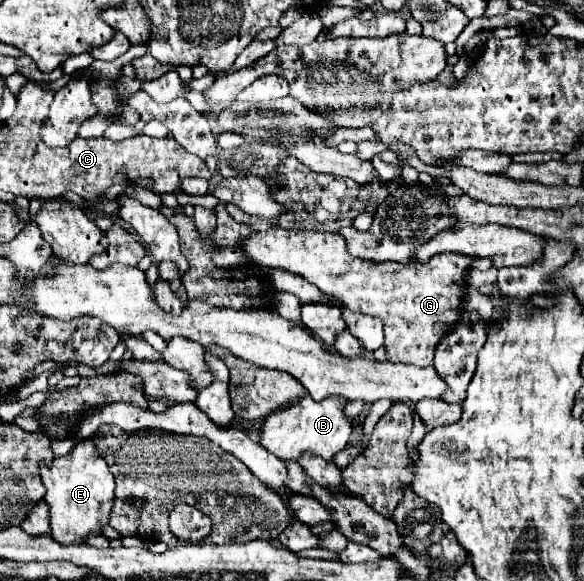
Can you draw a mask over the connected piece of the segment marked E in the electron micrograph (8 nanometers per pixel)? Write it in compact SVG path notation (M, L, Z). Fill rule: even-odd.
M92 441L78 443L66 457L56 457L52 467L40 467L46 487L44 501L50 507L52 539L58 543L84 543L88 535L102 535L102 525L110 521L114 505L114 475L98 455Z

